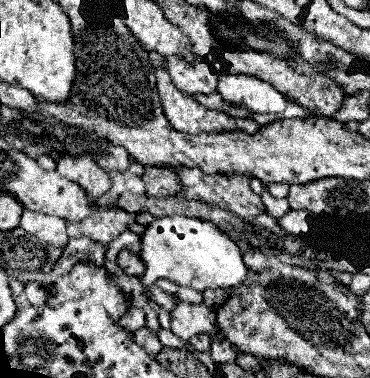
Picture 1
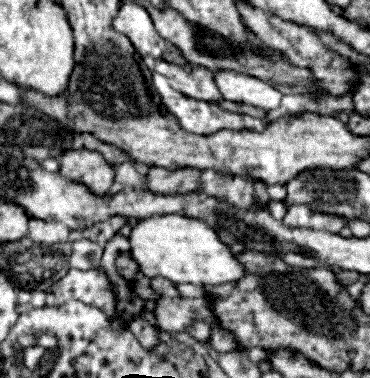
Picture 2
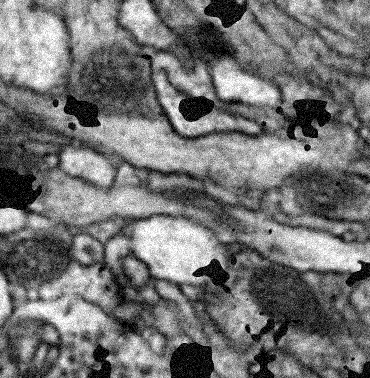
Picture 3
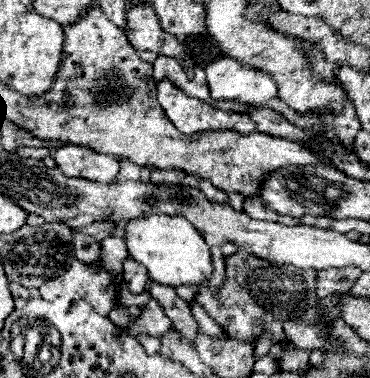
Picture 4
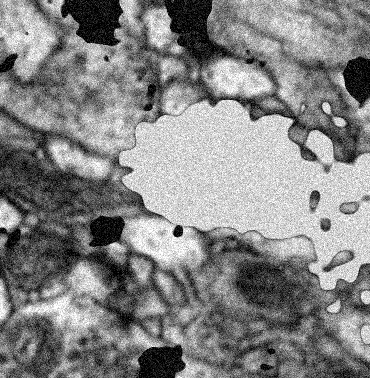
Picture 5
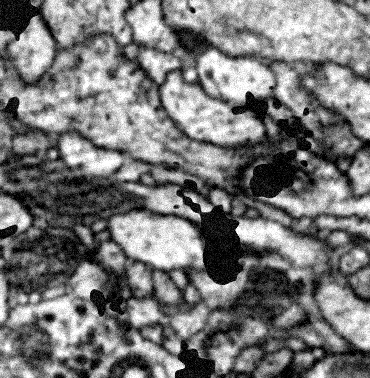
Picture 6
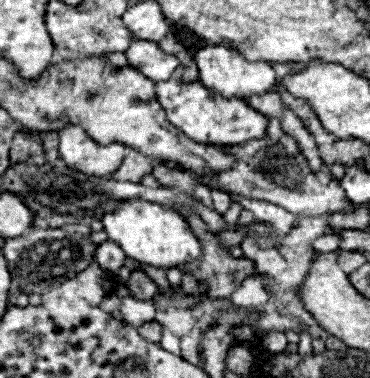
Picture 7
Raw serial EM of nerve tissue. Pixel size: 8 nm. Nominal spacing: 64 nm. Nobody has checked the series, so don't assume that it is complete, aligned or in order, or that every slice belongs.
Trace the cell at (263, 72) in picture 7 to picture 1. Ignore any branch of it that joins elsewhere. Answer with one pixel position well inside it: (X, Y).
(261, 98)

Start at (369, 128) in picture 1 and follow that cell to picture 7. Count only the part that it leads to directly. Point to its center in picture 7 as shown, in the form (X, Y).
(361, 187)

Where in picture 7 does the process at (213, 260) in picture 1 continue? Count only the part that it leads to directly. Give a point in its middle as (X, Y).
(149, 234)

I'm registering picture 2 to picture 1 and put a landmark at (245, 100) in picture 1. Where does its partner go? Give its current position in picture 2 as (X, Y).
(248, 99)

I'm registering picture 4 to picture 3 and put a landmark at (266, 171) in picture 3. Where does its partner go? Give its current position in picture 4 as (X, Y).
(258, 170)

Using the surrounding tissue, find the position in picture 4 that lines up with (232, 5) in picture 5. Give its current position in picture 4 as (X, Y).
(229, 7)

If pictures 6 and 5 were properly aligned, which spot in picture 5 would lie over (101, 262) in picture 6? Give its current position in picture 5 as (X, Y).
(102, 258)

